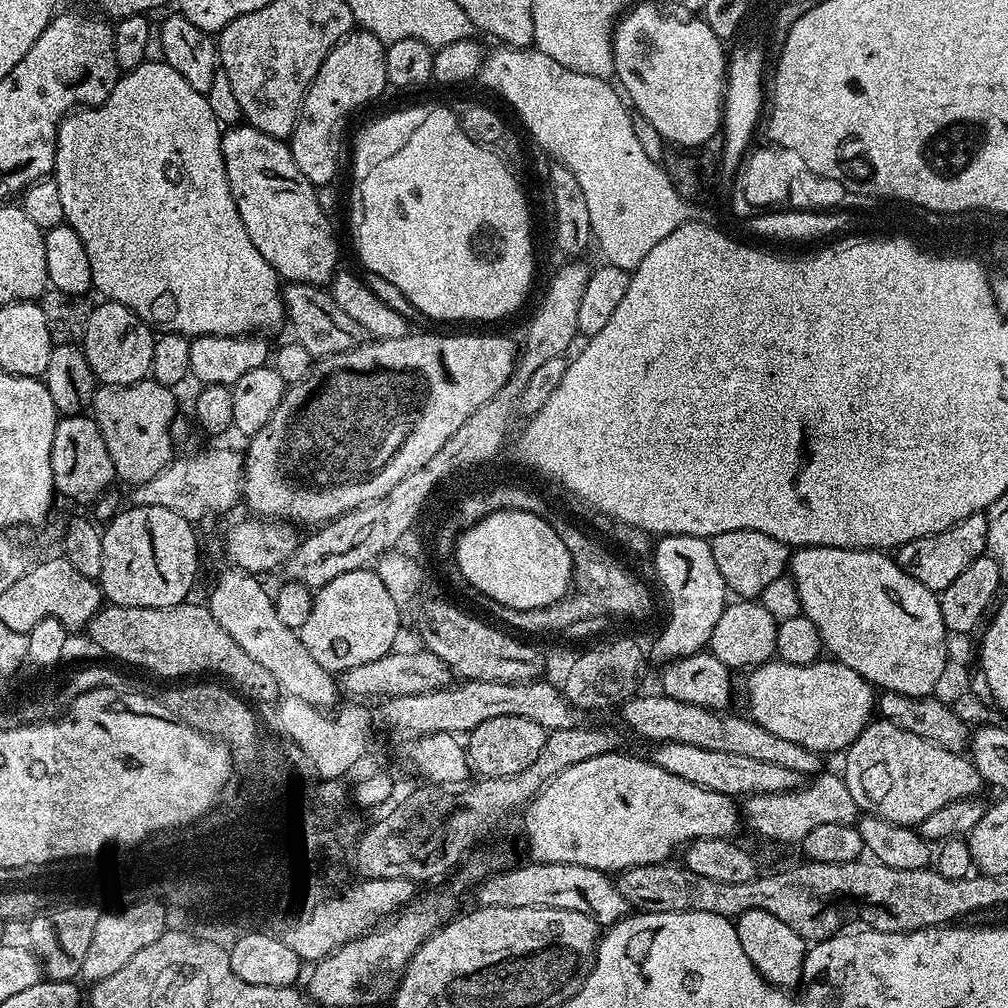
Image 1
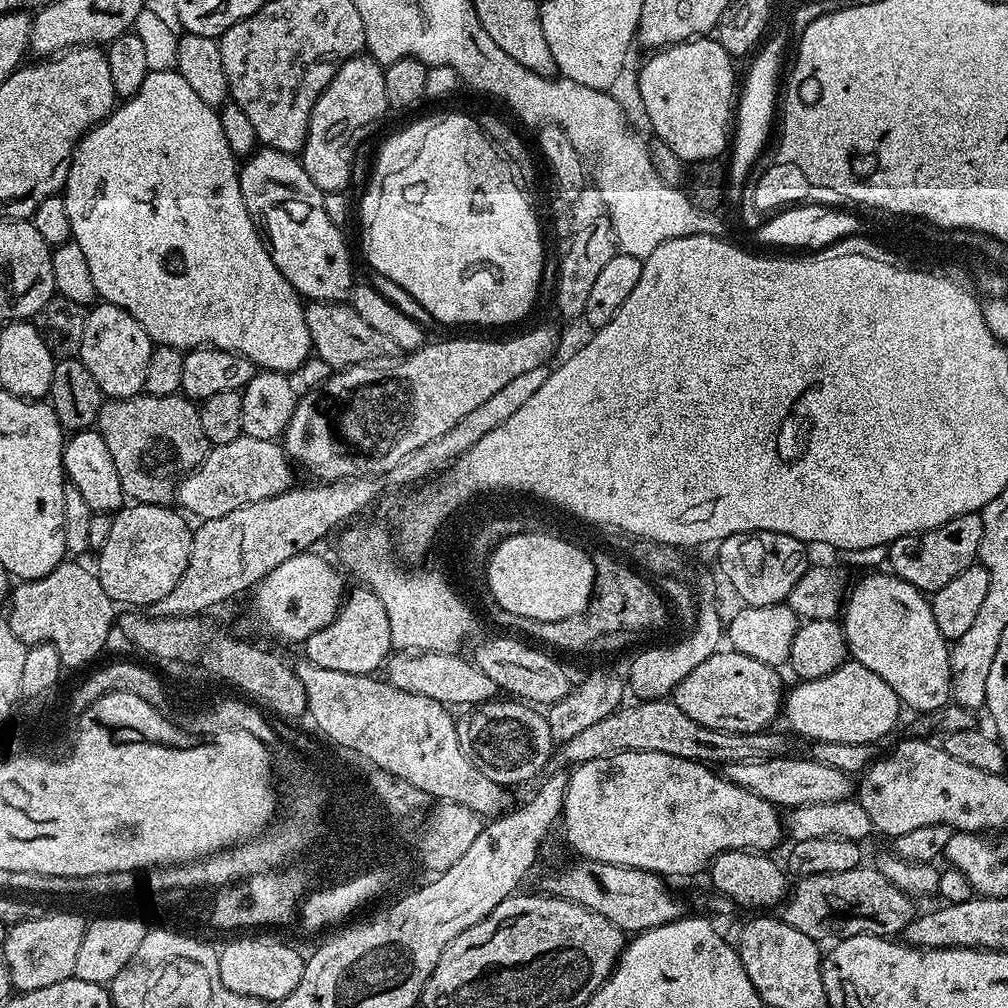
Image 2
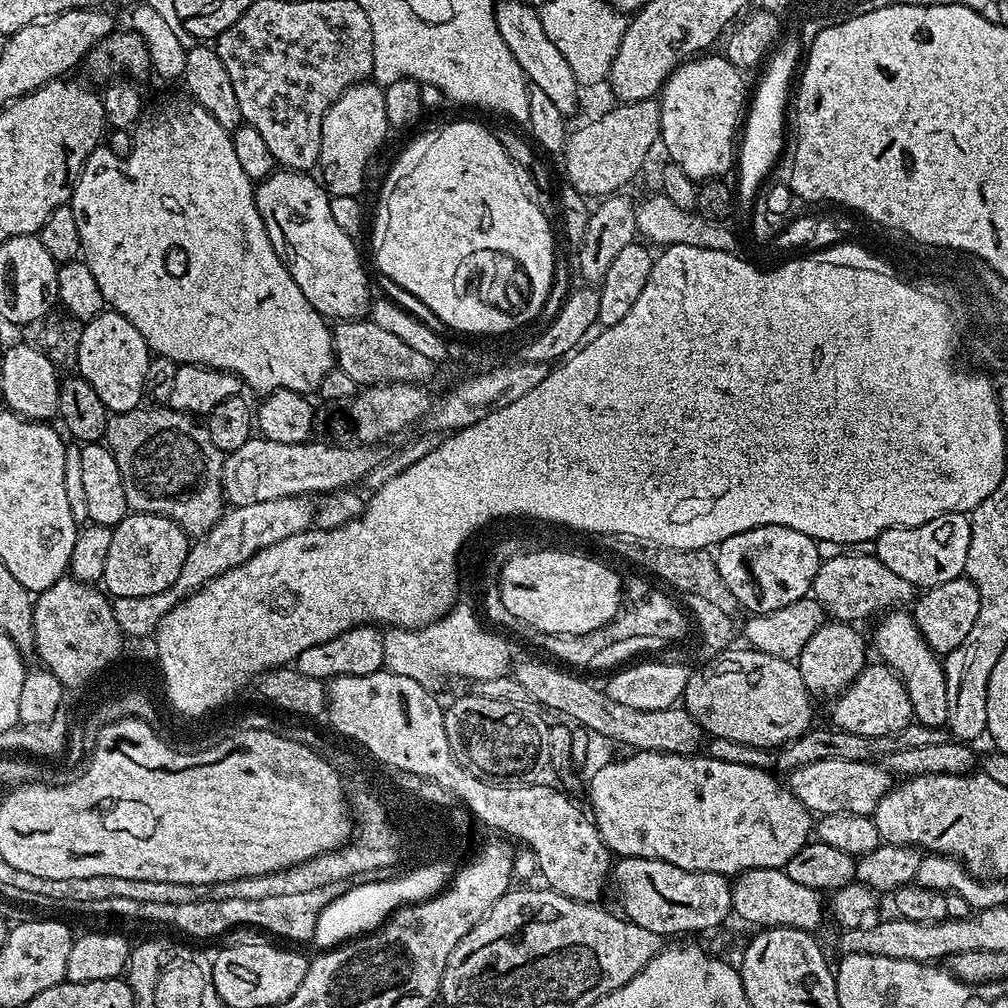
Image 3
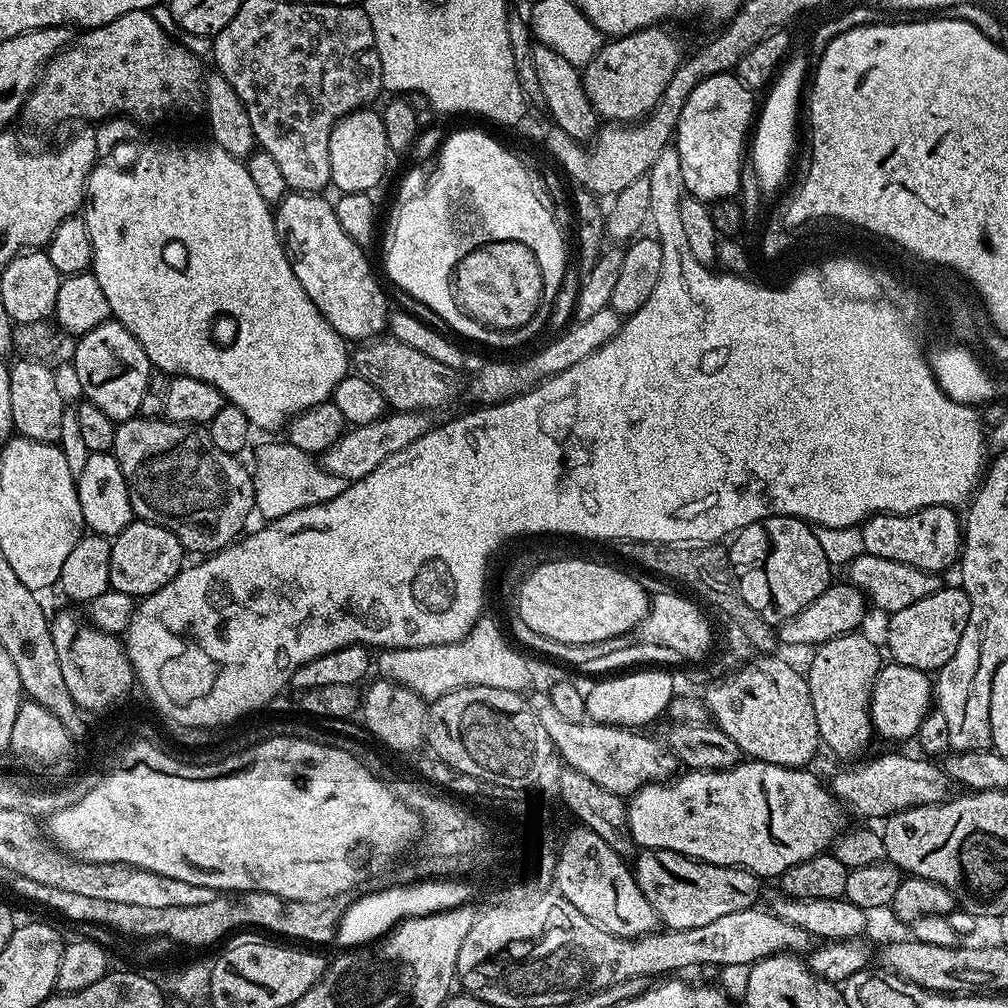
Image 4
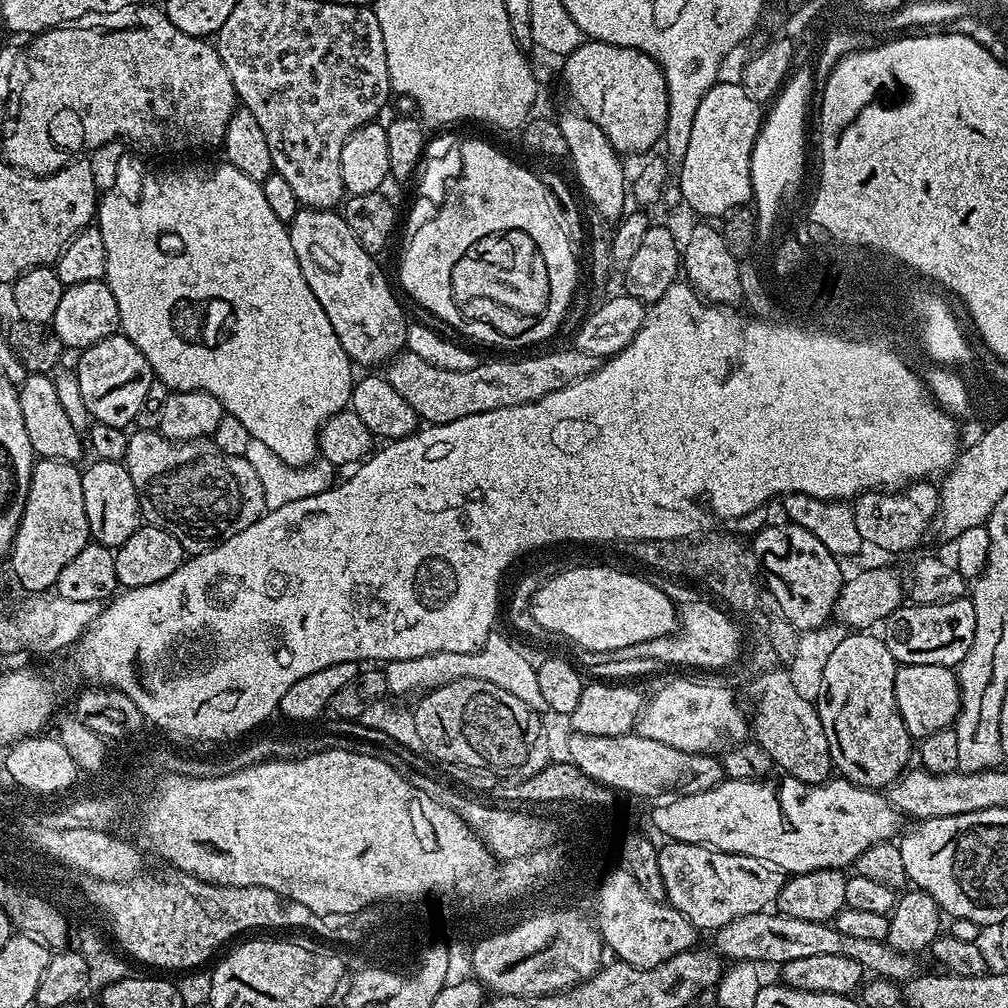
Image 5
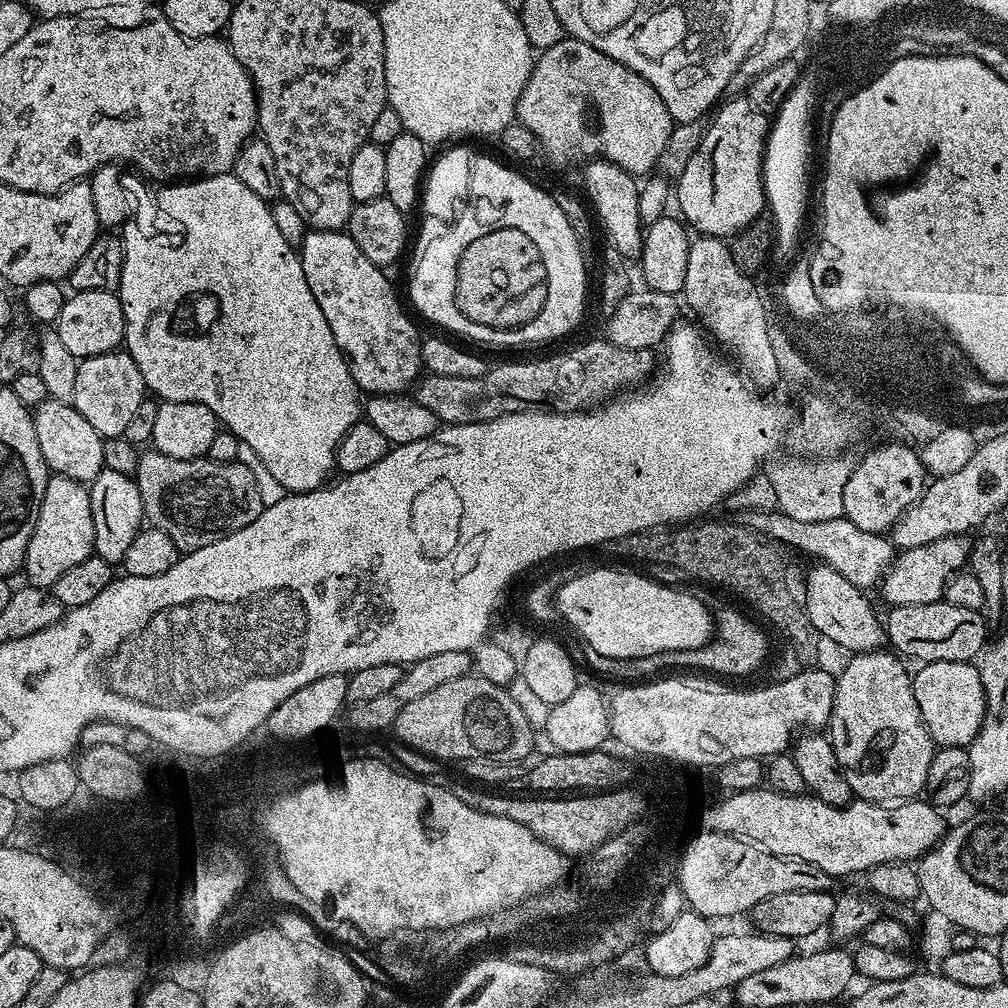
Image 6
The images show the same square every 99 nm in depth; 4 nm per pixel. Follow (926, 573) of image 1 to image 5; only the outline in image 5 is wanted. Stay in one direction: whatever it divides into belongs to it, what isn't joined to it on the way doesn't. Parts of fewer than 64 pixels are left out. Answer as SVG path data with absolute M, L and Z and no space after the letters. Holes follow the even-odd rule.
M916 482L907 492L908 500L903 500L900 494L889 494L884 490L862 492L855 497L851 505L854 526L858 526L858 534L862 534L865 545L873 544L884 552L904 552L923 538L928 523L937 519L940 510L937 485L932 482Z

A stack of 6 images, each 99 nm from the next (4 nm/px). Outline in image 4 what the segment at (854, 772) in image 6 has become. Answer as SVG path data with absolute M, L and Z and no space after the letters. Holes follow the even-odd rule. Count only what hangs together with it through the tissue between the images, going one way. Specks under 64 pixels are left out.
M859 631L847 632L845 636L819 645L806 671L823 747L841 756L844 762L859 761L874 739L870 693L881 670L882 659L875 642L860 635Z

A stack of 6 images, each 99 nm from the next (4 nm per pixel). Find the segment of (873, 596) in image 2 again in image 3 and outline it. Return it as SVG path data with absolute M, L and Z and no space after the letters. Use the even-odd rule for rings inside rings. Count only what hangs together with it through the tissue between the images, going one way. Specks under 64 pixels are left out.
M893 610L879 621L876 628L876 652L881 661L894 669L906 686L915 723L931 728L947 725L950 705L946 699L946 678L941 657L922 638L911 611Z

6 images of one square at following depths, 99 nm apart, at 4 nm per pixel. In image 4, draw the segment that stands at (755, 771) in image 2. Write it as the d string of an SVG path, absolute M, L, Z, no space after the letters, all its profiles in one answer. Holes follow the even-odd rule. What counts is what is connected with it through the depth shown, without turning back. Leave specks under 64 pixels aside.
M888 752L866 764L856 762L851 766L844 766L844 769L830 780L830 787L841 804L851 811L853 808L860 816L869 816L872 820L878 819L877 821L914 806L943 804L953 791L952 779L944 775L943 767L931 759L916 756L907 756L904 752Z

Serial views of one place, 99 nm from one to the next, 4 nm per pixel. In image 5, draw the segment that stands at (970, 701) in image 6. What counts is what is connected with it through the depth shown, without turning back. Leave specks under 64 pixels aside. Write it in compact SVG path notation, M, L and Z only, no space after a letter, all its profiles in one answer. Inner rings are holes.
M902 664L896 669L894 698L908 735L923 738L955 725L956 716L960 712L960 681L951 668Z

